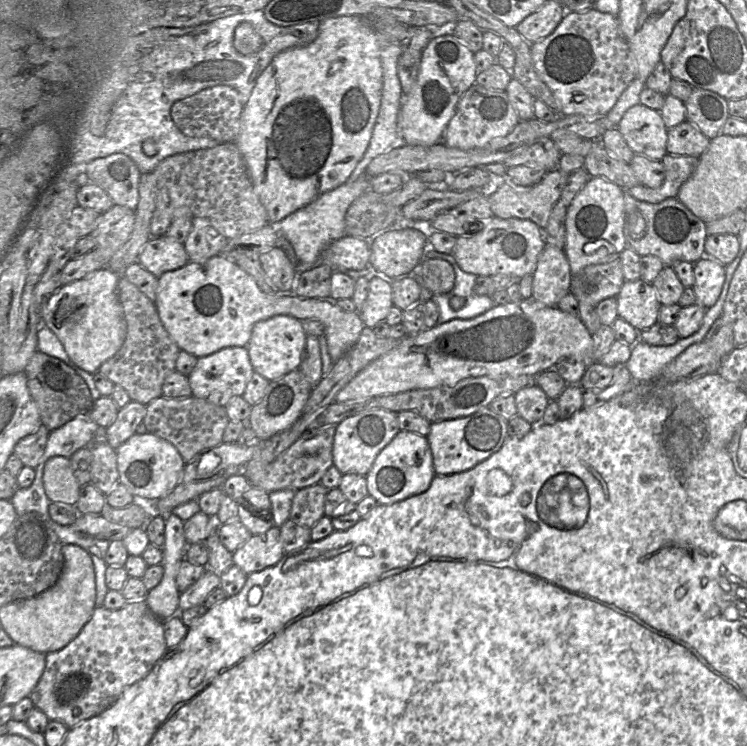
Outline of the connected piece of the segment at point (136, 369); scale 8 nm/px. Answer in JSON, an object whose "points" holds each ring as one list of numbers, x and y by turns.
{"points":[[124,276,119,279,118,296,126,320,126,337,119,351,97,373,123,387,131,401,147,405,162,396,163,383,175,371,180,348,163,326,155,303]]}

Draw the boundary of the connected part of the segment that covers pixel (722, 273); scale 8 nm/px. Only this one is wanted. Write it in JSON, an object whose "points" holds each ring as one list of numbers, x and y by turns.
{"points":[[704,255,694,263,694,285,697,302,706,309,718,300,726,277,725,265]]}

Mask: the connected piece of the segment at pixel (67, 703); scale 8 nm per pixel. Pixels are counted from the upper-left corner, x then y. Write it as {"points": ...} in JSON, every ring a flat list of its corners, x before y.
{"points":[[145,600,127,601,117,610,96,607,90,620,72,641,62,649,46,654,43,674,29,697,34,707,43,711,49,720,73,728,107,709,127,687,146,677,167,650,164,621,151,611]]}

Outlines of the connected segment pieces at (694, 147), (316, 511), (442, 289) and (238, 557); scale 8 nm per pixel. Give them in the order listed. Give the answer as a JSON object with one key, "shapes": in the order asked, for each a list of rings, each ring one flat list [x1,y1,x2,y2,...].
{"shapes":[[[685,120,668,129,667,153,699,157,710,141,697,127]],[[318,483,296,491,290,510,290,520,311,529,323,516,328,491]],[[424,258,420,264,419,275,434,294,448,293,454,286,454,269,449,262,442,259]],[[273,526,264,534,250,536,236,549,232,553,233,565,248,575,276,565,284,554,280,528]]]}

